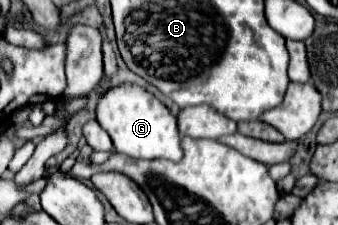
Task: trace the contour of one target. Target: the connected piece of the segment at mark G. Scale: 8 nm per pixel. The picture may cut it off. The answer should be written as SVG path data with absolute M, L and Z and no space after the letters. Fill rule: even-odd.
M119 84L107 90L99 98L95 112L97 112L97 122L111 136L117 152L133 158L147 158L147 160L155 160L155 158L167 158L173 162L181 160L183 150L179 146L181 136L177 130L175 116L145 88L133 84Z

